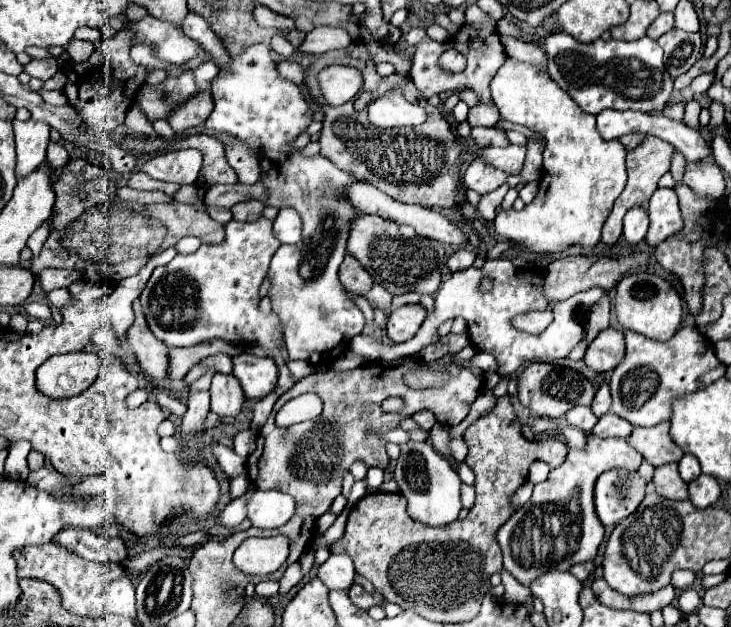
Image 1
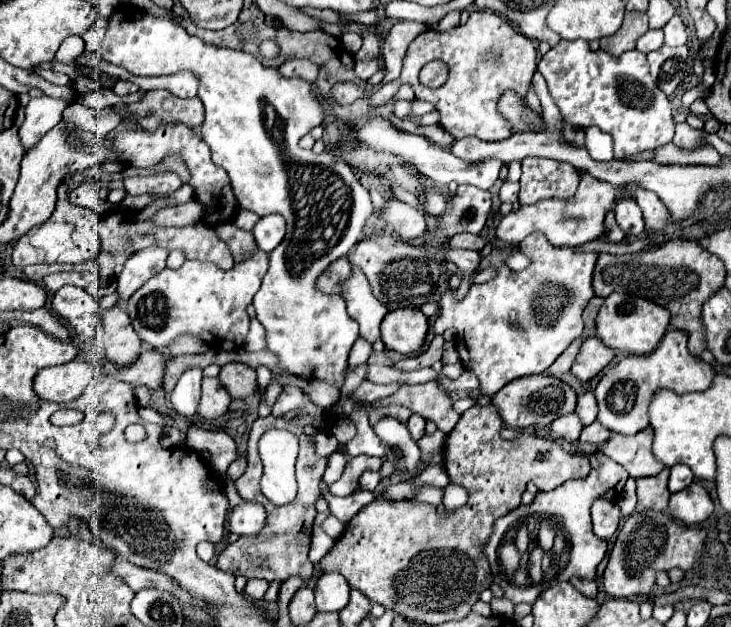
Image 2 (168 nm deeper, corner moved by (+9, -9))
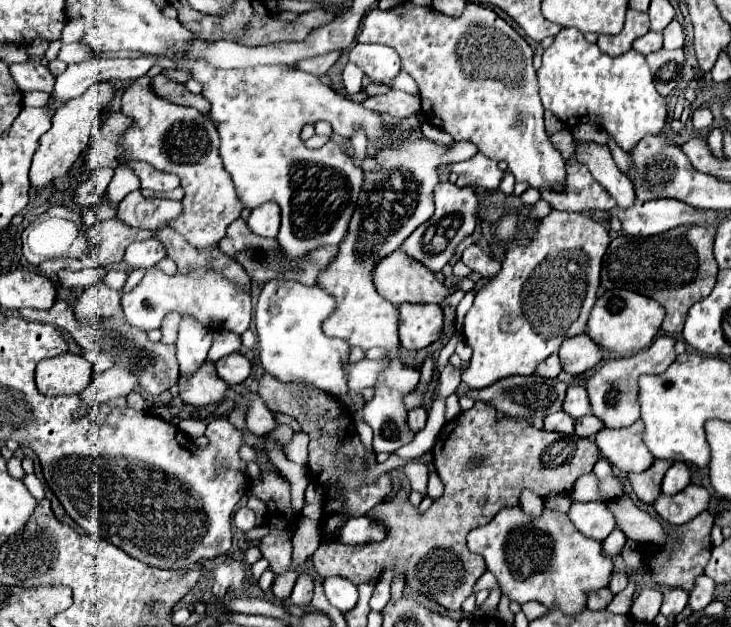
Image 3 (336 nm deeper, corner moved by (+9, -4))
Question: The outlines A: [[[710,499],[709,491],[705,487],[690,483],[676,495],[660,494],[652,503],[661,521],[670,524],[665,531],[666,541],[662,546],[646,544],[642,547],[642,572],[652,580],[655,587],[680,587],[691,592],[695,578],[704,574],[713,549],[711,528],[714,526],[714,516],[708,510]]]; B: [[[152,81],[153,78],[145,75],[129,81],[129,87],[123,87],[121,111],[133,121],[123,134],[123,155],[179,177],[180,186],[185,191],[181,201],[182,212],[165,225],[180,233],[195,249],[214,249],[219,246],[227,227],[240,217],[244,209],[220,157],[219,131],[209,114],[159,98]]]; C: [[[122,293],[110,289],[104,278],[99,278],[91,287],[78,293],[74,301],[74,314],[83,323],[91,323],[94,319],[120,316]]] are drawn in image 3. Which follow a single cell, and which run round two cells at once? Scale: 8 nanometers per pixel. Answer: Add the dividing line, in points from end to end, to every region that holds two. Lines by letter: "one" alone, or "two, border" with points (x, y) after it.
A: two, border (707, 510), (699, 512), (682, 524), (670, 526)
B: one
C: one

